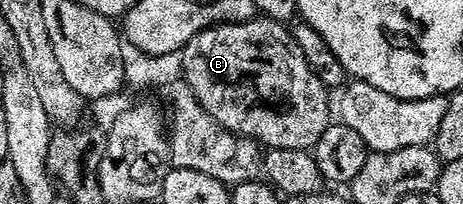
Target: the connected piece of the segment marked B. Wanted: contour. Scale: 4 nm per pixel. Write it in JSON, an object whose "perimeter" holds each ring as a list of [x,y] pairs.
{"perimeter":[[[256,16],[250,18],[248,22],[221,22],[218,26],[208,26],[206,30],[202,30],[200,34],[193,36],[183,45],[182,58],[182,81],[189,84],[193,96],[201,104],[201,108],[205,108],[205,112],[209,112],[209,116],[213,116],[213,120],[217,120],[217,124],[221,124],[229,132],[240,134],[242,138],[251,138],[258,142],[260,147],[311,150],[317,144],[317,140],[321,140],[321,132],[325,132],[325,128],[332,125],[333,106],[332,103],[331,106],[327,103],[328,87],[324,86],[323,81],[315,75],[313,68],[309,68],[309,64],[305,64],[305,56],[301,56],[301,48],[297,48],[295,37],[291,35],[290,29],[284,23],[276,22],[274,18]]]}

